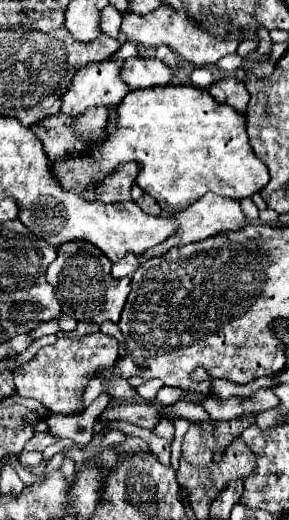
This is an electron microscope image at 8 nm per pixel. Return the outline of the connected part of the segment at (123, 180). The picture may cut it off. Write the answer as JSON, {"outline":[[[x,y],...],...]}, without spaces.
{"outline":[[[128,162],[122,164],[114,174],[110,174],[102,186],[94,192],[86,192],[84,198],[86,200],[102,200],[102,202],[124,202],[130,200],[130,188],[134,184],[138,172],[138,164],[136,162]]]}

